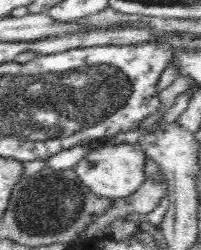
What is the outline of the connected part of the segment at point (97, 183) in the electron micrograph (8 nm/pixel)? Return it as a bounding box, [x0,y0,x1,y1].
[74,143,147,199]

